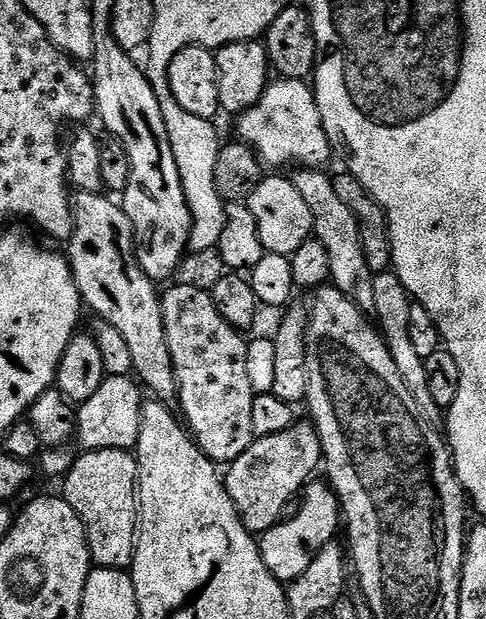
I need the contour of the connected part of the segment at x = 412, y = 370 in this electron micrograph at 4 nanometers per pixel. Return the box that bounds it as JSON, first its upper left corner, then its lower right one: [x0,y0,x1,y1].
[375,271,442,423]

